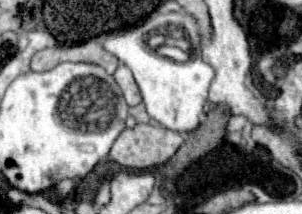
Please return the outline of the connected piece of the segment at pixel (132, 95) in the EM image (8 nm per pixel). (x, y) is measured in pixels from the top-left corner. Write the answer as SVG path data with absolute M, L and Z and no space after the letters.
M118 64L116 72L114 72L114 80L118 82L118 86L120 86L120 90L122 90L122 94L124 94L126 102L128 102L128 106L140 104L140 100L142 100L140 90L138 90L134 78L132 78L132 72L130 72L124 64Z

